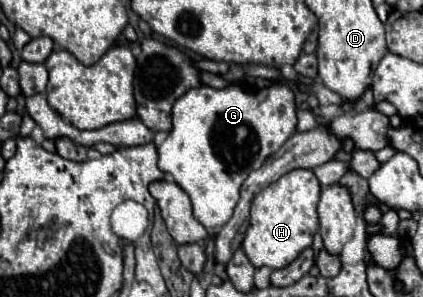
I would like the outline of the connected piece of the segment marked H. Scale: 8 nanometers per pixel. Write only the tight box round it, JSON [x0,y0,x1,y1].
[243,169,319,269]

